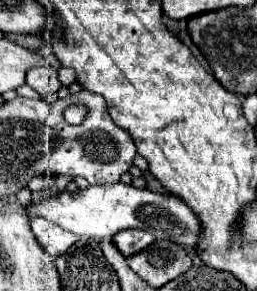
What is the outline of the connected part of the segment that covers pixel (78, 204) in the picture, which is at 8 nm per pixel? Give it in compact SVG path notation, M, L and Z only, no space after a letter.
M121 182L109 186L89 186L87 190L77 192L59 192L57 198L47 198L41 204L31 204L27 208L29 216L45 216L57 226L75 232L83 238L105 238L109 240L113 234L139 228L153 230L155 238L165 238L173 242L187 244L189 250L197 250L201 242L201 220L189 206L175 194L159 194L151 190L139 190L135 186L125 186Z

